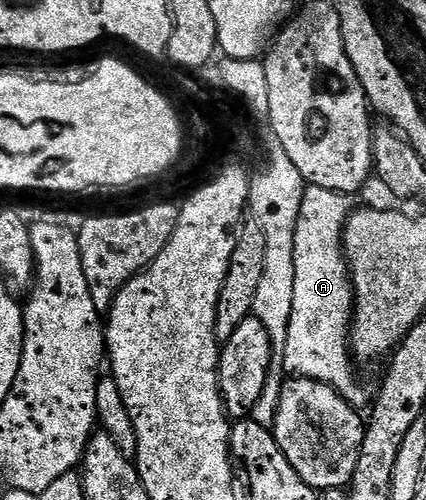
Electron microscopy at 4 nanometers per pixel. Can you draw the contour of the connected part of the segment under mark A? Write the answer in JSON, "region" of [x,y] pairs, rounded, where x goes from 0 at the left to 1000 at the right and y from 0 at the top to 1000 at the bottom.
{"region":[[[728,370],[714,386],[714,402],[704,402],[704,434],[695,442],[695,580],[685,592],[685,634],[676,642],[676,682],[667,682],[657,716],[662,740],[674,752],[768,766],[779,778],[796,782],[829,814],[850,818],[862,812],[864,790],[859,798],[857,778],[831,768],[836,726],[822,700],[831,570],[822,562],[822,536],[812,532],[812,504],[803,500],[803,462],[812,456],[817,424],[824,420],[812,398],[819,396],[805,384]]]}

